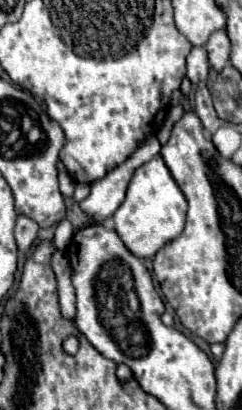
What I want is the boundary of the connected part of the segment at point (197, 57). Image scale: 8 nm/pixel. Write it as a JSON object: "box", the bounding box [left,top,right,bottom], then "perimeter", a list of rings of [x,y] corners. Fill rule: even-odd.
{"box":[187,47,209,85],"perimeter":[[[193,47],[189,57],[187,57],[187,79],[197,85],[207,79],[209,73],[209,63],[207,63],[207,53],[203,47]]]}

